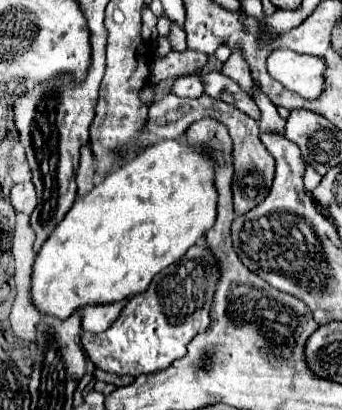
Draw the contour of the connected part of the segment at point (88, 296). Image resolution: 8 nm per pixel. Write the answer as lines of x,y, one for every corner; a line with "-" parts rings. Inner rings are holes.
163,140
109,172
85,198
75,200
67,216
41,246
31,274
31,300
35,308
43,314
67,318
87,304
121,302
127,296
145,292
157,272
179,260
213,226
217,218
213,170
213,158
205,158
197,146

